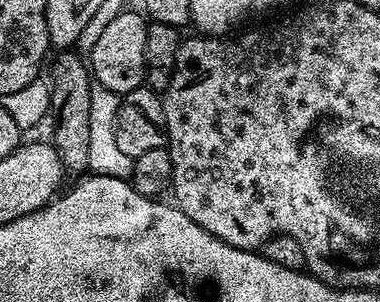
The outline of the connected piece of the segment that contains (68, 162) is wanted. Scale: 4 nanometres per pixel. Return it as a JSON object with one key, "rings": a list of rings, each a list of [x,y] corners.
{"rings":[[[65,50],[53,64],[47,75],[49,85],[49,112],[57,119],[53,128],[51,143],[53,149],[61,156],[61,165],[66,173],[81,172],[88,169],[88,146],[90,145],[91,113],[91,69],[76,51]]]}

